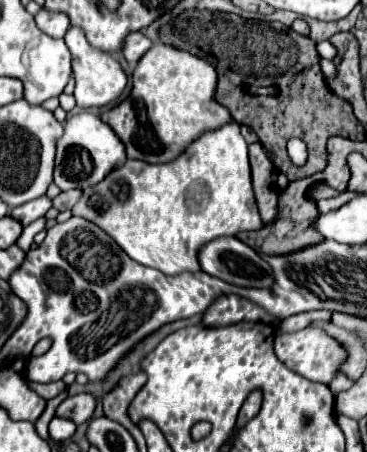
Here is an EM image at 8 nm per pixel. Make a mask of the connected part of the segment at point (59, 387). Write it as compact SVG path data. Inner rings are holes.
M60 380L60 382L52 382L52 384L32 384L32 382L30 382L30 386L32 386L32 390L34 390L36 394L40 394L40 396L46 398L46 400L58 396L58 394L66 388L66 384L64 384L62 380Z

